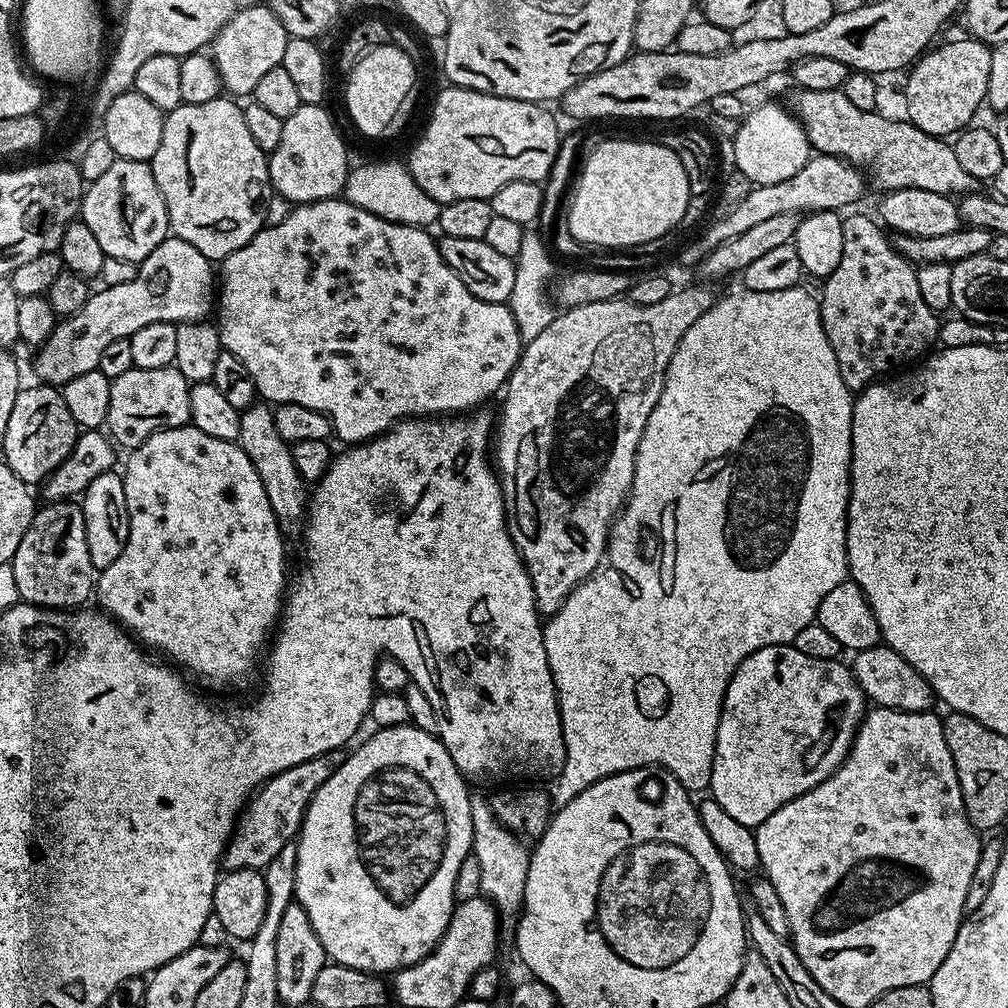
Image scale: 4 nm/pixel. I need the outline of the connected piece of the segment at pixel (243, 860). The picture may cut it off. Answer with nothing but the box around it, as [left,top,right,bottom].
[222,748,346,872]

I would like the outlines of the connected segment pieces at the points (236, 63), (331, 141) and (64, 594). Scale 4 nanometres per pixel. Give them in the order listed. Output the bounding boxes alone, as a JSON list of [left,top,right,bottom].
[[210,3,289,97],[268,104,348,205],[11,499,98,610]]

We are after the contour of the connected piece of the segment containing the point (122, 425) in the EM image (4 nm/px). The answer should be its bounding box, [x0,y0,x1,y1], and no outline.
[107,366,191,449]

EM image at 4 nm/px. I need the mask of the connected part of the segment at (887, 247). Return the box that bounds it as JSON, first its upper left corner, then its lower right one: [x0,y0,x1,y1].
[818,216,941,390]

